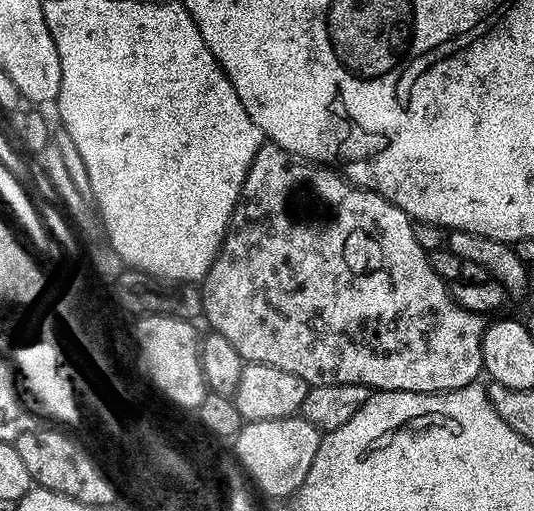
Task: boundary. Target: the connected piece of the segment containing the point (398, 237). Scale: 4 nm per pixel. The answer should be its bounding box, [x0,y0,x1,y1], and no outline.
[202,143,488,394]

